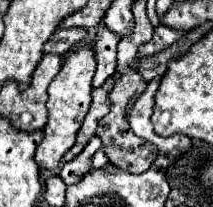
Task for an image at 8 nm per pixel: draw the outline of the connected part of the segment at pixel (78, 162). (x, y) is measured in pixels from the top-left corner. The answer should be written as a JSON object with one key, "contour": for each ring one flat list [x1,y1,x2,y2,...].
{"contour":[[93,136,89,140,89,144,85,146,85,150,73,158,71,162,67,162,63,168,61,168,61,178,65,184,75,184,79,182,89,170,91,170,91,158,93,154,101,148,101,140,97,140,97,136]]}

